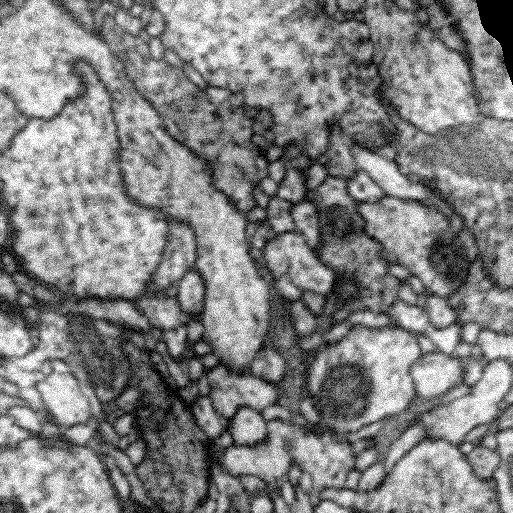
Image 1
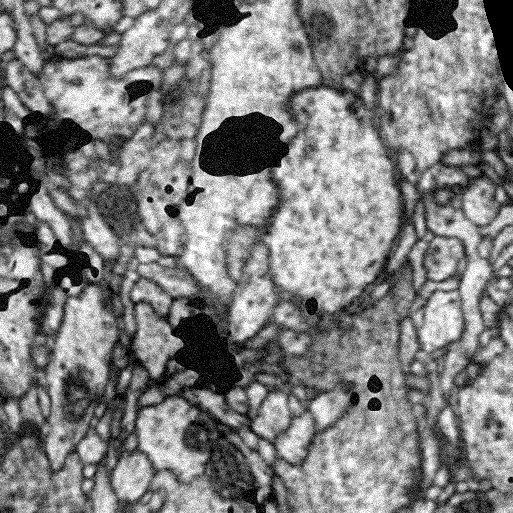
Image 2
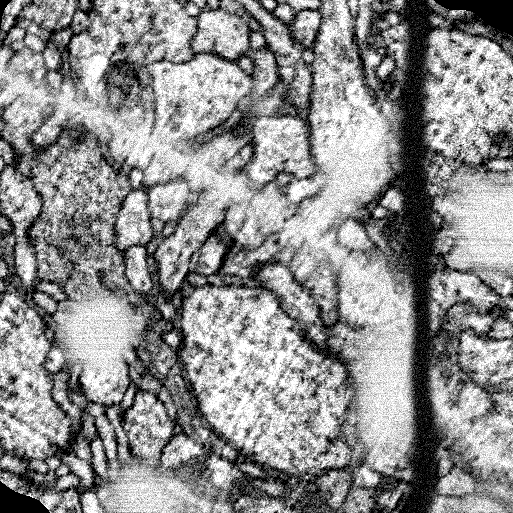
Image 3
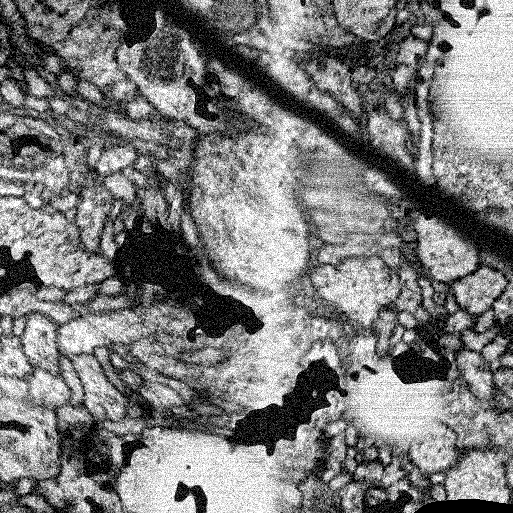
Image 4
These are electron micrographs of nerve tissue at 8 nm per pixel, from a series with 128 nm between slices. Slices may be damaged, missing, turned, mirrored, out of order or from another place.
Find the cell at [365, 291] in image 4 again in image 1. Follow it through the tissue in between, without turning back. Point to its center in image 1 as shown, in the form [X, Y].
[297, 269]

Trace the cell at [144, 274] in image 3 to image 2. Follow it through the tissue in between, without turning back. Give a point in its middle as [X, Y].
[325, 409]

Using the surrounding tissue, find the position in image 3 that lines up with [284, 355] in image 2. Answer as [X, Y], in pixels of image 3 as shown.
[197, 248]

